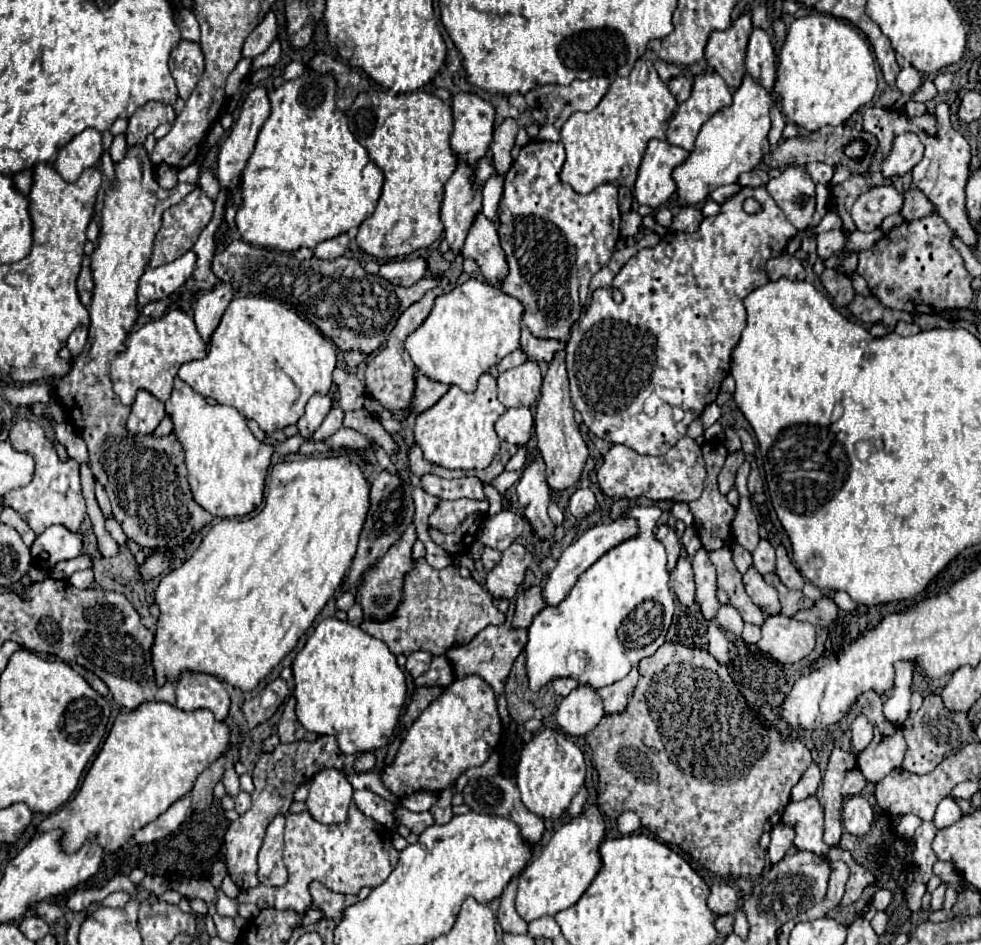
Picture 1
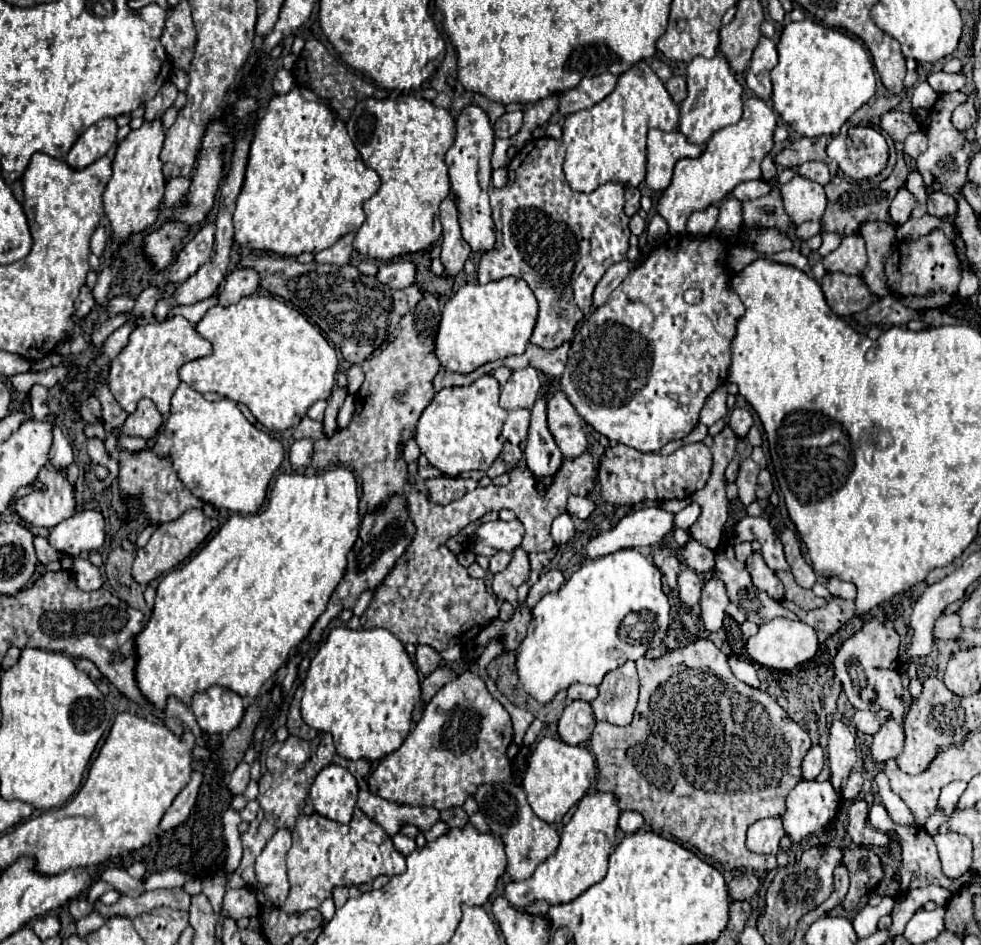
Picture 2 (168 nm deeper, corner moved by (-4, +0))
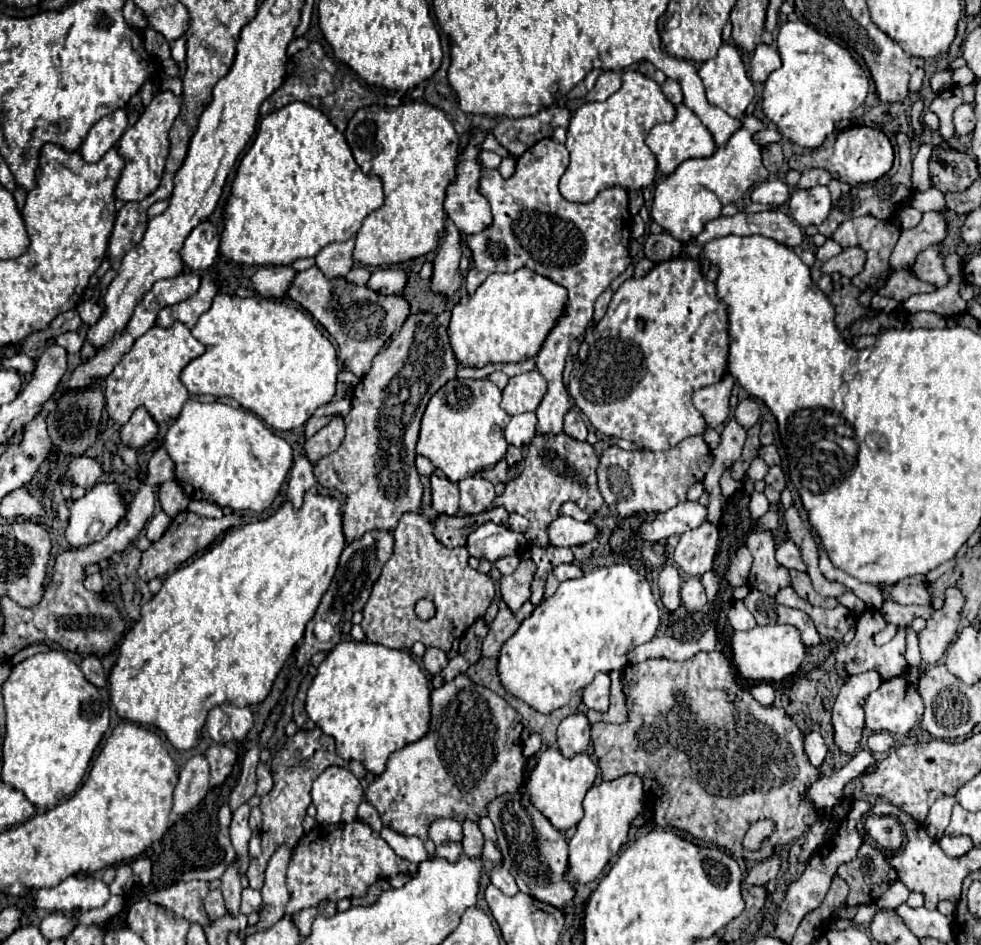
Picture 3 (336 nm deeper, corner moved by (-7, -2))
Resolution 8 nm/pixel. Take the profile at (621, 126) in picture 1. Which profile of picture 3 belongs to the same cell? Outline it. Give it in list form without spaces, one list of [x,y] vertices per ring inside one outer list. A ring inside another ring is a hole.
[[[634,69],[624,71],[620,91],[610,95],[606,101],[584,103],[580,109],[576,109],[574,117],[570,119],[568,141],[566,141],[566,149],[570,151],[570,165],[560,179],[560,193],[564,195],[564,199],[568,199],[572,203],[590,203],[600,191],[614,187],[614,185],[624,187],[626,191],[638,191],[642,187],[648,187],[656,177],[658,163],[656,163],[656,155],[644,143],[644,137],[650,133],[650,129],[654,125],[672,121],[674,115],[676,115],[674,105],[668,103],[668,99],[664,97],[664,93],[660,91],[660,85],[656,81],[648,79],[646,75],[642,75],[640,71],[634,71]]]

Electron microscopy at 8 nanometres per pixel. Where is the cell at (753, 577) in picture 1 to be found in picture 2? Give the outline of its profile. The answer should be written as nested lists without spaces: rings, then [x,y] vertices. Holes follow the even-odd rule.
[[[753,553],[747,561],[747,571],[753,579],[753,585],[759,589],[759,591],[765,591],[771,599],[775,601],[783,601],[783,583],[777,579],[777,575],[765,565],[761,553]]]

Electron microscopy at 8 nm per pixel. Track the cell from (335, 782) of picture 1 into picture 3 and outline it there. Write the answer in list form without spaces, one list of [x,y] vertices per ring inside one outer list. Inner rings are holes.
[[[328,767],[312,785],[316,821],[324,825],[352,823],[364,797],[360,781],[344,767]]]

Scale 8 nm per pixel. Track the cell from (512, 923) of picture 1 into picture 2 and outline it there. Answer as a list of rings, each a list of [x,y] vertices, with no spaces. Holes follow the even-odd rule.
[[[485,783],[485,785],[479,785],[473,797],[475,797],[479,811],[483,813],[489,829],[505,841],[505,853],[507,853],[507,859],[509,859],[509,863],[507,863],[509,879],[511,881],[529,879],[533,875],[535,867],[541,861],[545,861],[551,853],[555,853],[555,849],[559,845],[557,831],[531,811],[531,807],[525,799],[525,791],[515,783]]]

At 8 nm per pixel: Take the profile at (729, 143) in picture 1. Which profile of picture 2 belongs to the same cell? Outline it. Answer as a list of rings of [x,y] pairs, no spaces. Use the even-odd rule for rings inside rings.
[[[749,97],[743,101],[743,117],[735,125],[727,125],[711,135],[705,151],[697,159],[681,159],[675,165],[673,181],[663,191],[657,205],[659,215],[669,223],[671,235],[685,233],[685,221],[693,211],[701,211],[709,205],[725,199],[739,183],[761,179],[761,161],[773,149],[773,133],[777,127],[775,111],[759,97]]]

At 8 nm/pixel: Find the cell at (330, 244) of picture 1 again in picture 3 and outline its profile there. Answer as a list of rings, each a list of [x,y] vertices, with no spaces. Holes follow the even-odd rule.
[[[348,239],[344,243],[330,243],[316,255],[316,267],[324,273],[326,279],[346,277],[346,273],[354,265],[352,251],[354,251],[354,239]]]

